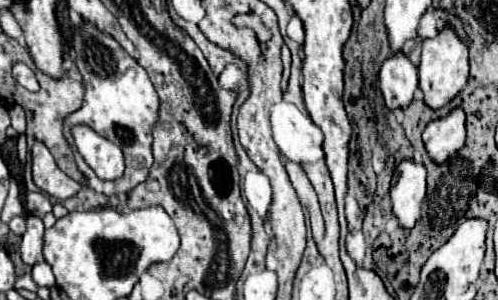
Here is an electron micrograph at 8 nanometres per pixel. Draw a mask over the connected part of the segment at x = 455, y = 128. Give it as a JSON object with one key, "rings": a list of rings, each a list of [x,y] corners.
{"rings":[[[454,108],[448,116],[432,120],[424,134],[422,140],[426,144],[426,150],[430,154],[430,158],[436,164],[442,164],[444,160],[448,160],[452,154],[456,154],[466,140],[466,114],[462,108]]]}

